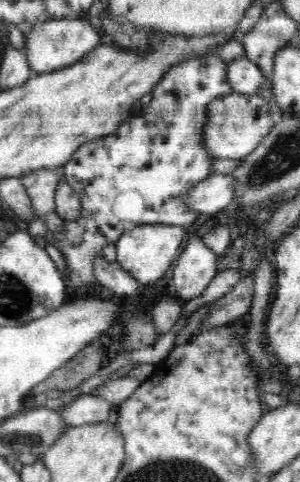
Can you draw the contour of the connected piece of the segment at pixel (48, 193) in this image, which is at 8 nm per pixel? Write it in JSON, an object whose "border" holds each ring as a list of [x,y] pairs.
{"border":[[[41,169],[22,176],[20,180],[29,195],[32,209],[38,216],[55,209],[55,191],[58,183],[64,179],[64,171],[56,169]]]}

